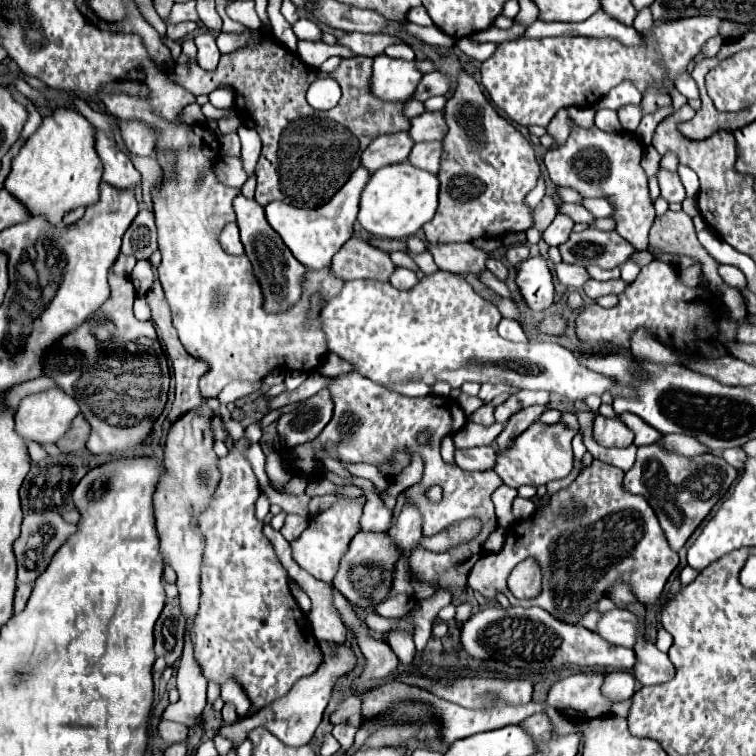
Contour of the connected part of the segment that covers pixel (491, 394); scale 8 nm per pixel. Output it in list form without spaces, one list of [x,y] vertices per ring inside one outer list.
[[[481,385],[479,397],[481,397],[485,403],[489,403],[489,401],[493,401],[497,395],[503,395],[503,393],[513,395],[513,393],[517,393],[517,391],[519,391],[517,387],[509,387],[509,385]]]

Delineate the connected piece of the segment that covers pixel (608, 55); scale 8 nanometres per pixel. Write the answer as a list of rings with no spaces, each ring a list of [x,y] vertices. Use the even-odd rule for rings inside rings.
[[[693,17],[693,19],[671,21],[671,23],[655,21],[655,31],[653,31],[653,35],[651,35],[651,37],[645,35],[645,41],[647,41],[645,47],[625,47],[625,45],[621,45],[621,43],[615,41],[615,39],[593,39],[593,37],[545,37],[545,39],[529,39],[529,37],[521,37],[521,39],[517,39],[517,41],[501,43],[501,45],[497,47],[497,51],[495,51],[487,61],[481,63],[481,85],[483,85],[483,87],[487,89],[487,93],[491,95],[491,101],[493,101],[501,111],[505,111],[507,117],[513,119],[515,123],[519,123],[519,125],[523,125],[523,127],[531,127],[531,125],[543,125],[543,127],[547,127],[549,121],[553,119],[553,115],[555,115],[561,107],[571,107],[571,105],[575,105],[575,107],[589,107],[589,105],[595,105],[595,103],[599,101],[599,97],[607,95],[615,85],[619,85],[619,83],[625,81],[625,79],[633,81],[641,93],[645,93],[647,87],[659,87],[659,89],[665,89],[665,91],[667,91],[667,87],[663,85],[663,65],[667,67],[667,71],[669,71],[669,79],[673,81],[677,73],[681,73],[681,71],[687,69],[689,61],[691,61],[691,59],[701,51],[701,47],[707,43],[707,39],[719,35],[719,31],[721,31],[721,19],[717,19],[717,17]]]

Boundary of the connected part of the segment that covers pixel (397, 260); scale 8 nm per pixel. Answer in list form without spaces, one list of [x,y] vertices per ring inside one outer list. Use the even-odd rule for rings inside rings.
[[[397,251],[397,253],[391,253],[391,261],[393,261],[395,265],[399,265],[399,267],[405,267],[414,272],[419,269],[419,267],[412,260],[412,258],[407,253],[403,253],[403,251]]]

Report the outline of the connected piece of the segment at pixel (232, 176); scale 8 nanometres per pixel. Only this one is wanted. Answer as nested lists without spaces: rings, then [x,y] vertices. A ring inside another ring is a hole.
[[[221,157],[219,165],[217,165],[217,171],[221,173],[221,179],[227,185],[241,187],[247,181],[247,175],[245,175],[245,171],[241,167],[241,161],[235,159],[235,157]]]

